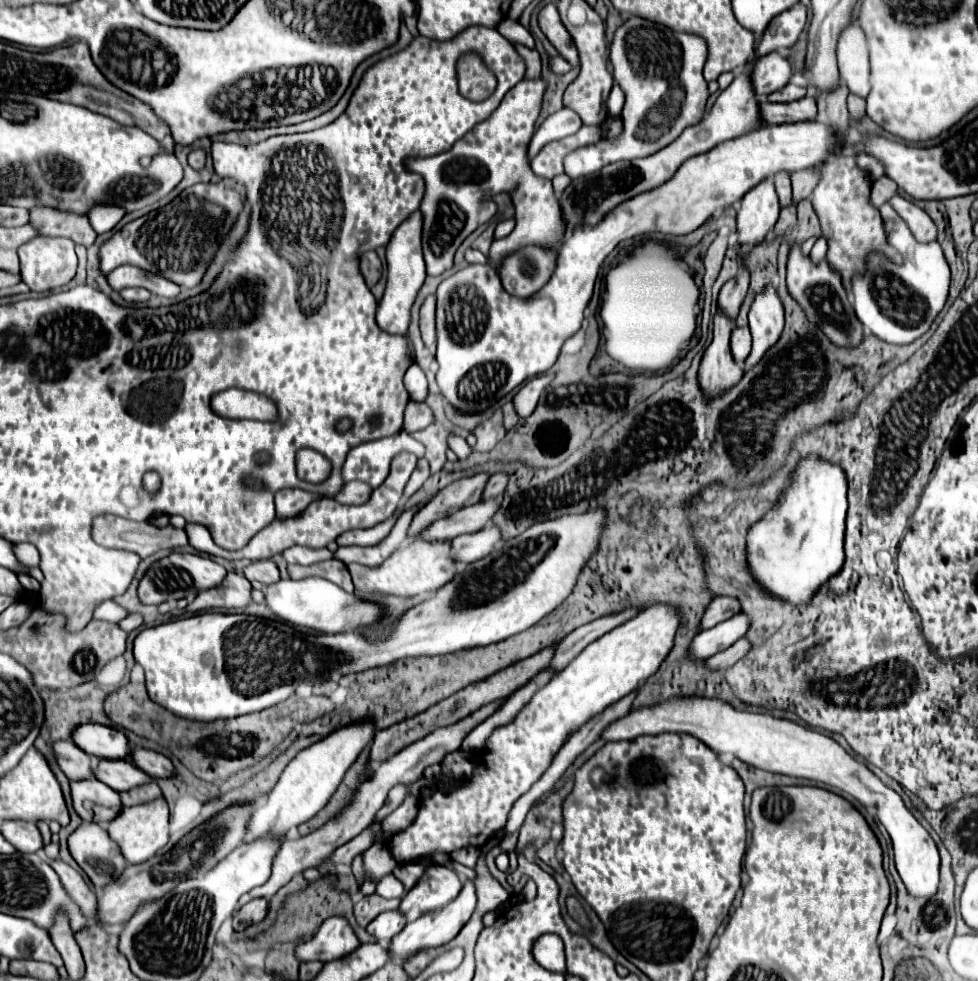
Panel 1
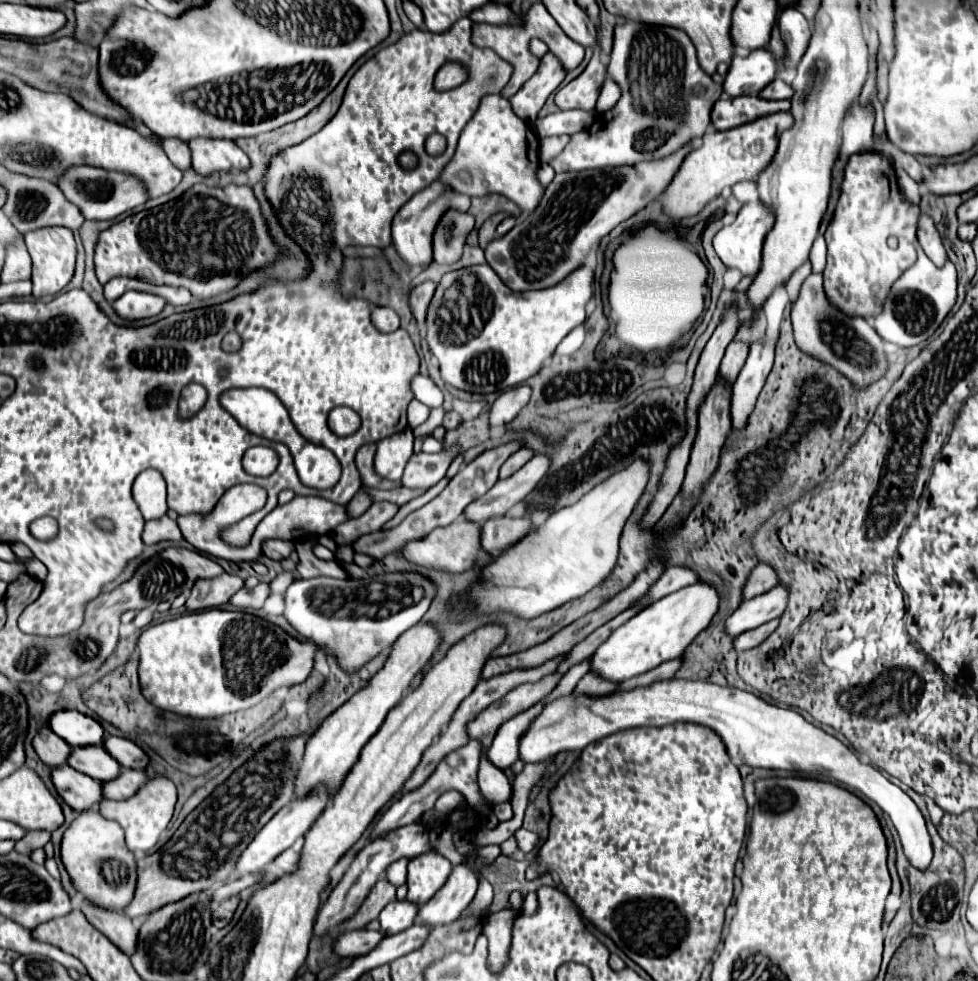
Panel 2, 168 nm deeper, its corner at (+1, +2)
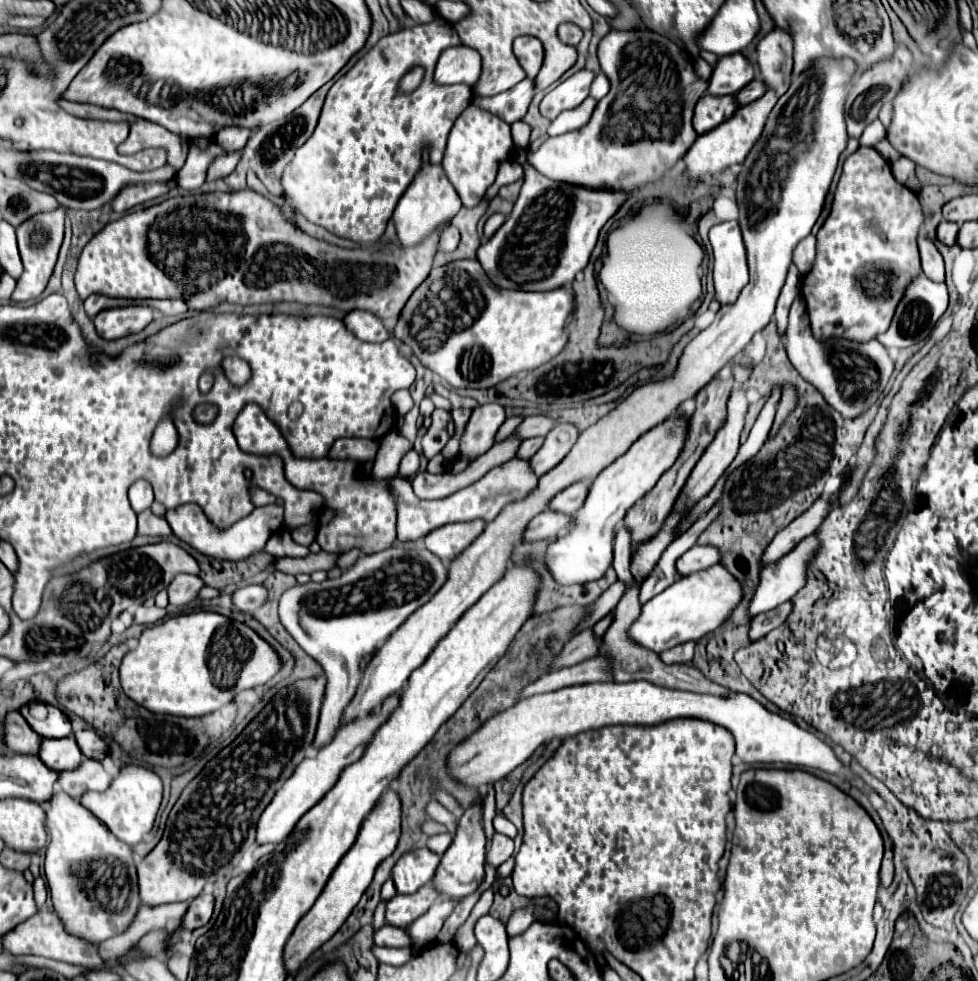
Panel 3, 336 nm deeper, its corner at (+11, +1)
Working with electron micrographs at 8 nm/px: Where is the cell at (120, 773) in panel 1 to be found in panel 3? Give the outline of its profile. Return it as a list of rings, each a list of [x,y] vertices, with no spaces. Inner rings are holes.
[[[69,737],[69,739],[43,739],[39,759],[47,767],[53,767],[53,771],[67,771],[67,769],[75,769],[81,763],[83,753],[79,751],[73,737]]]

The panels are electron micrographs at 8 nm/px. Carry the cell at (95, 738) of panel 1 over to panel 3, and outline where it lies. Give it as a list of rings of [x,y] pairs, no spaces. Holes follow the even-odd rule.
[[[47,705],[47,709],[49,709],[49,715],[43,721],[31,717],[29,711],[27,711],[27,707],[21,707],[19,713],[25,717],[25,721],[29,723],[29,727],[33,731],[37,731],[37,735],[41,735],[41,737],[49,737],[49,739],[69,737],[73,733],[73,729],[71,729],[71,723],[69,723],[67,715],[61,709],[53,707],[53,705]]]

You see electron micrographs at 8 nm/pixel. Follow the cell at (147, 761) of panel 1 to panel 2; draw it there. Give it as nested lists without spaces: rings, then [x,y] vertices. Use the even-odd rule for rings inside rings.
[[[107,736],[105,738],[105,748],[107,752],[121,762],[125,768],[135,768],[135,770],[145,770],[149,764],[147,754],[131,740],[119,738],[119,736]]]

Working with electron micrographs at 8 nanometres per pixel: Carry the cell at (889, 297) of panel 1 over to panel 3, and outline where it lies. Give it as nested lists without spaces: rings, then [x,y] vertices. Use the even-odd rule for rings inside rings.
[[[925,275],[913,279],[911,285],[905,291],[905,297],[897,305],[897,311],[895,311],[895,317],[893,317],[893,323],[891,323],[889,331],[885,331],[877,339],[885,347],[899,347],[899,349],[911,347],[919,341],[925,341],[929,337],[931,329],[935,327],[935,323],[939,321],[939,317],[945,313],[947,301],[949,301],[949,295],[947,295],[947,285],[945,283],[933,283]]]

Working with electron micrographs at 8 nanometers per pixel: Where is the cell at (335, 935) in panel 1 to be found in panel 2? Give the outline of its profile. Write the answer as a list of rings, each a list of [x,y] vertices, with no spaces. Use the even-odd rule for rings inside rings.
[[[351,930],[343,932],[333,940],[333,952],[339,958],[353,958],[367,954],[377,942],[383,938],[381,932],[371,932],[371,930]]]

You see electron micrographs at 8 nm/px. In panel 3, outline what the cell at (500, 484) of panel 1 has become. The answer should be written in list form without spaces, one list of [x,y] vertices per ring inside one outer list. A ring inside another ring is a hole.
[[[533,437],[533,439],[525,439],[523,443],[521,443],[521,447],[519,447],[519,453],[517,453],[517,457],[521,457],[521,459],[531,459],[539,449],[541,449],[541,445],[543,445],[543,437]]]

